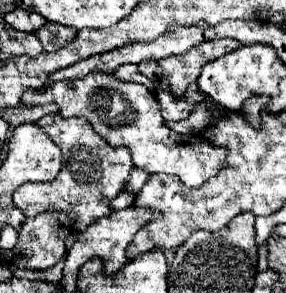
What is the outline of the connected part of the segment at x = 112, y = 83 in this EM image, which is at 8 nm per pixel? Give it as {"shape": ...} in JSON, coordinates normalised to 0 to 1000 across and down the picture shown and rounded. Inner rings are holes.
{"shape":[[[318,246],[318,259],[269,273],[220,273],[178,287],[157,307],[101,300],[80,334],[80,355],[199,355],[206,389],[220,403],[290,396],[311,410],[318,437],[374,478],[381,498],[416,505],[437,498],[458,512],[465,560],[521,594],[577,587],[626,601],[640,628],[661,642],[696,642],[717,614],[752,601],[787,567],[787,512],[745,505],[717,478],[682,457],[619,457],[570,423],[570,396],[556,382],[556,348],[500,287],[416,273],[381,246]]]}

